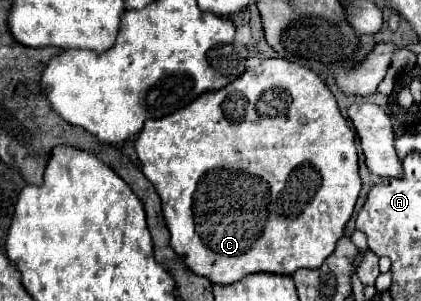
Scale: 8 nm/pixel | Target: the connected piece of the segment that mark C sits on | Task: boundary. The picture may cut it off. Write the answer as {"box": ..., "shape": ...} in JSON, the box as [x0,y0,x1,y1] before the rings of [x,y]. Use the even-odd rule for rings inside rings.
{"box":[137,58,361,284],"shape":[[[269,58],[263,60],[257,68],[247,70],[237,82],[231,82],[225,90],[205,92],[189,106],[157,120],[145,122],[137,142],[137,156],[141,160],[143,174],[155,186],[161,204],[167,228],[171,232],[171,248],[185,260],[185,264],[197,274],[207,278],[213,284],[233,284],[239,278],[245,278],[255,272],[271,272],[271,274],[287,274],[291,276],[299,268],[319,268],[335,250],[337,240],[345,232],[345,224],[349,222],[355,202],[361,192],[361,176],[359,176],[359,154],[355,146],[355,132],[349,122],[343,118],[335,96],[327,88],[327,84],[309,68],[289,62],[285,58]],[[221,166],[231,166],[231,172],[225,172]]]}

